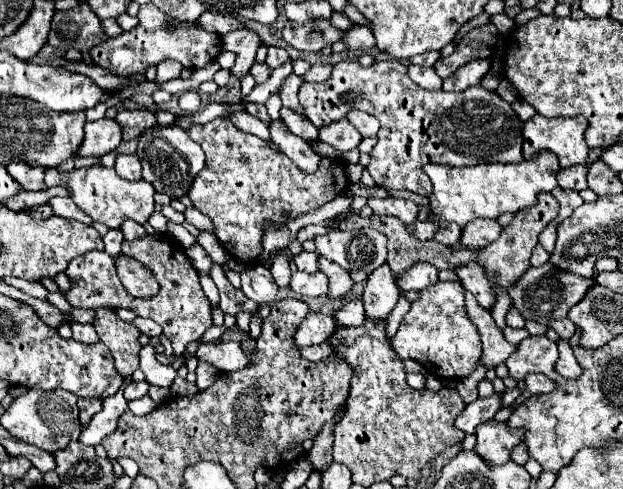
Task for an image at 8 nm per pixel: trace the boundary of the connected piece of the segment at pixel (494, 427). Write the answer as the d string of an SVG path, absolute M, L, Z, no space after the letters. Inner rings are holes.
M485 422L475 430L477 444L475 452L491 466L501 466L509 460L511 450L523 440L521 430L509 430L507 424L499 422Z

